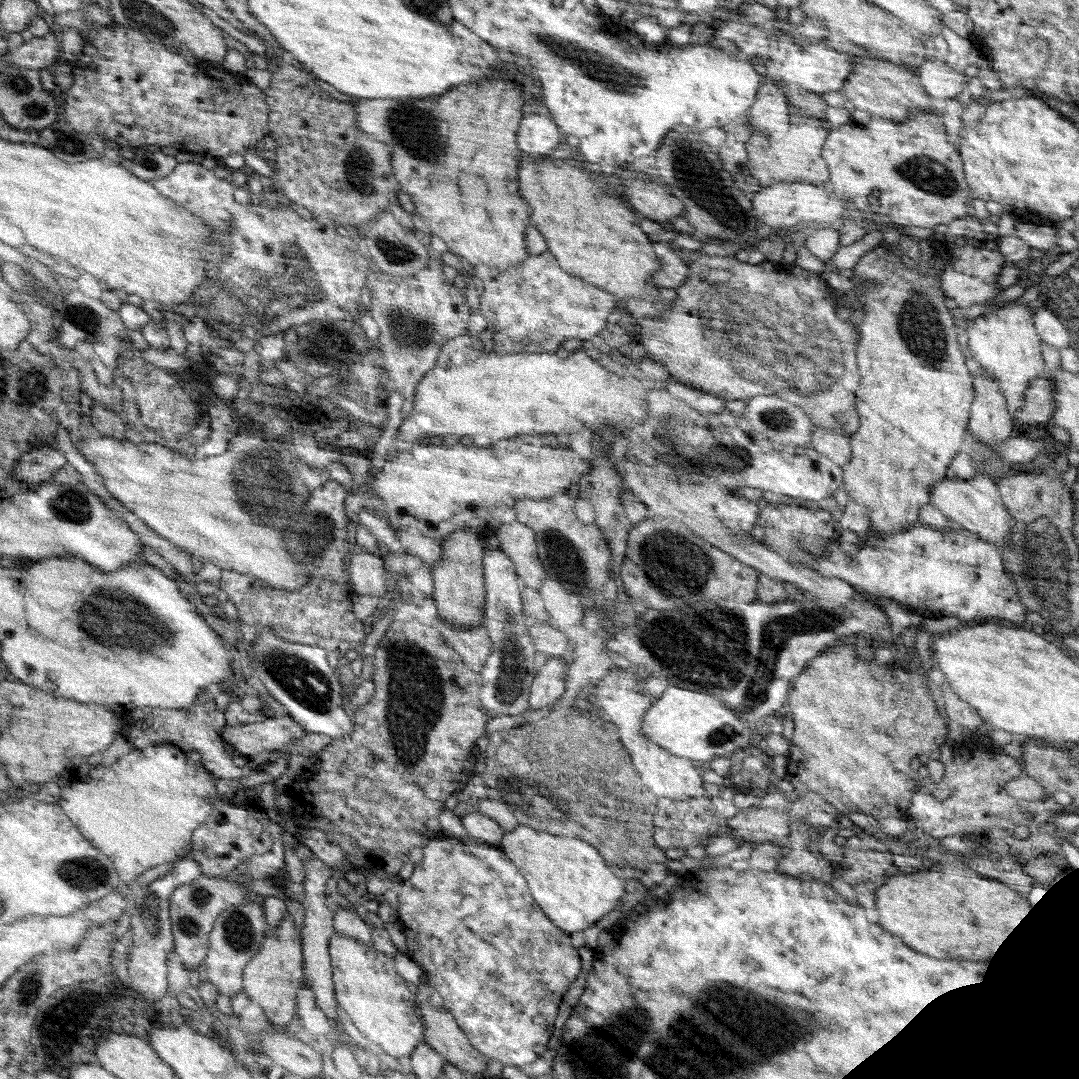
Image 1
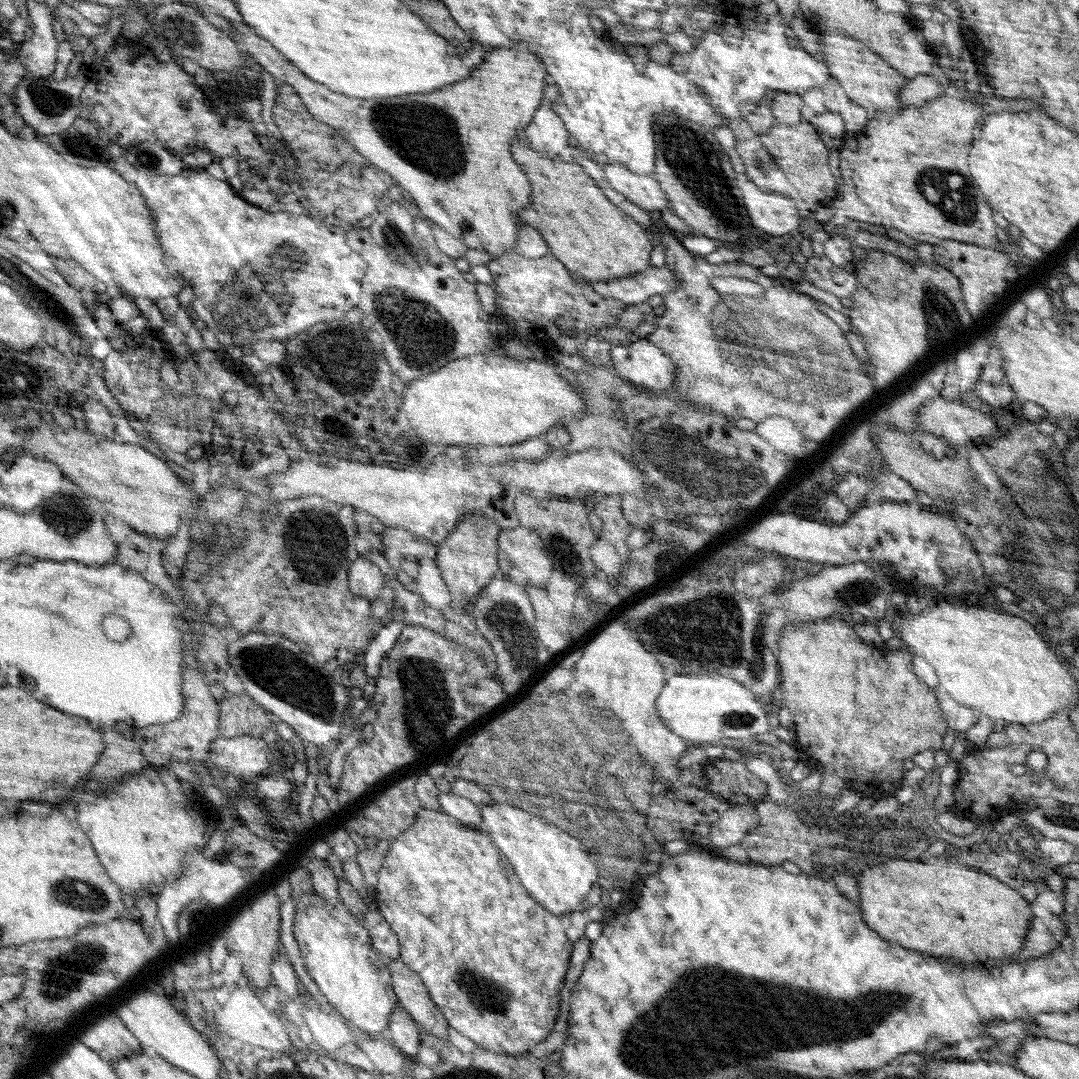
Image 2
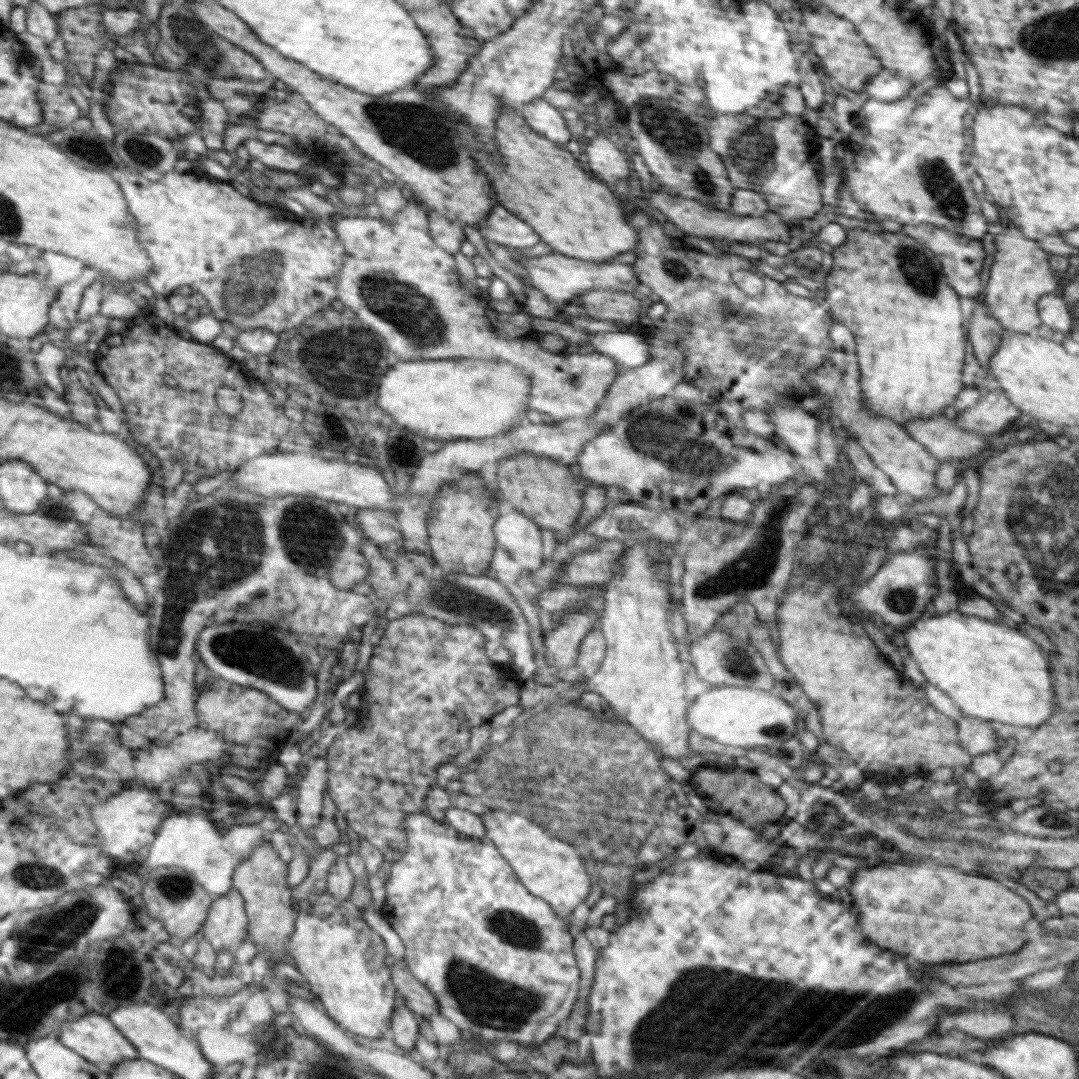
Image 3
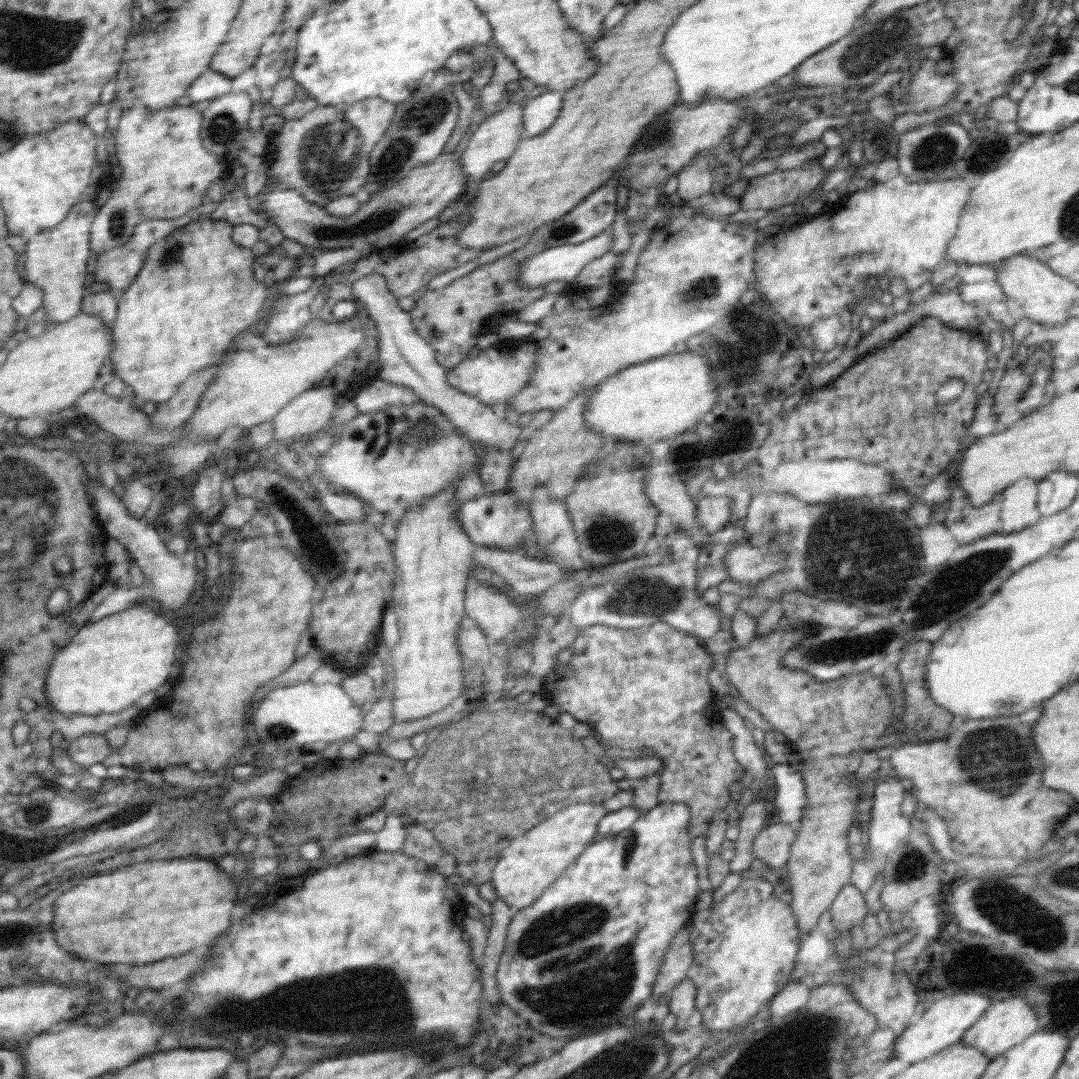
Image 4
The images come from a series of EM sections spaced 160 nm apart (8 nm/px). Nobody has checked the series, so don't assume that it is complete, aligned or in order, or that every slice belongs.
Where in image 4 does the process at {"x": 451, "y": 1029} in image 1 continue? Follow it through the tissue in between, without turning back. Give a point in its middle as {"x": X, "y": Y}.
{"x": 675, "y": 962}

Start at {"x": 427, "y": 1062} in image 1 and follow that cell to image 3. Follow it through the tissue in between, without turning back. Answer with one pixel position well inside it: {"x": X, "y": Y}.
{"x": 406, "y": 1025}

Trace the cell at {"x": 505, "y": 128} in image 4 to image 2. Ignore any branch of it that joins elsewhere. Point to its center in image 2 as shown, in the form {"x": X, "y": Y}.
{"x": 646, "y": 191}

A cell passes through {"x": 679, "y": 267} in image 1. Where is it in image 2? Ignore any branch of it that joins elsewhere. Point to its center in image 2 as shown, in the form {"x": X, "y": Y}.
{"x": 635, "y": 290}

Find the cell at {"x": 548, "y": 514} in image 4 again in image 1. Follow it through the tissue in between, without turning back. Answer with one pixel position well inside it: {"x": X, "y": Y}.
{"x": 518, "y": 542}

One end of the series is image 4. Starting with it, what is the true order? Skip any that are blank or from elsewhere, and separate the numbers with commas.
4, 3, 2, 1

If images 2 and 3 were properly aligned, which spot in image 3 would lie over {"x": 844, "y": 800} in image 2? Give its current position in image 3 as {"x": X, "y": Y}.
{"x": 851, "y": 809}

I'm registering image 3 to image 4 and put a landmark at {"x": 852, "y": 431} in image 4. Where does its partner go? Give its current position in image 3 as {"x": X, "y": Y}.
{"x": 226, "y": 431}

